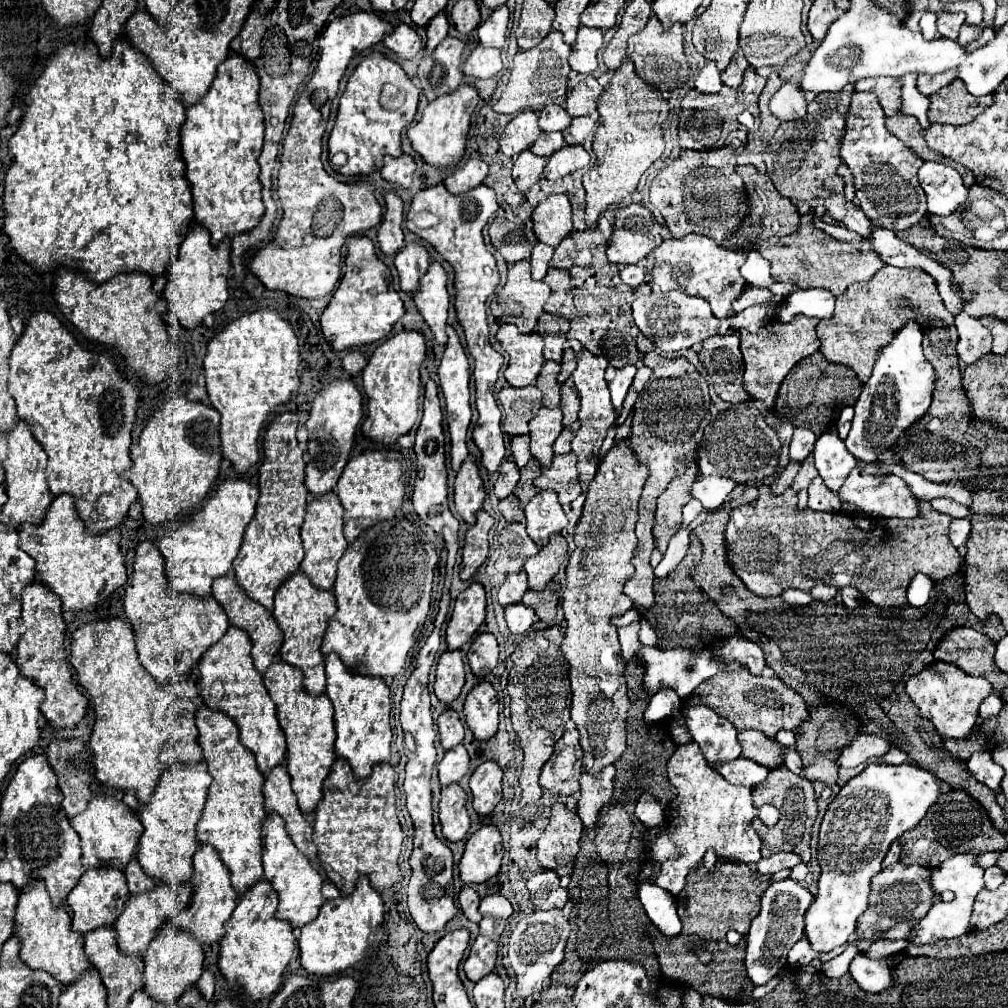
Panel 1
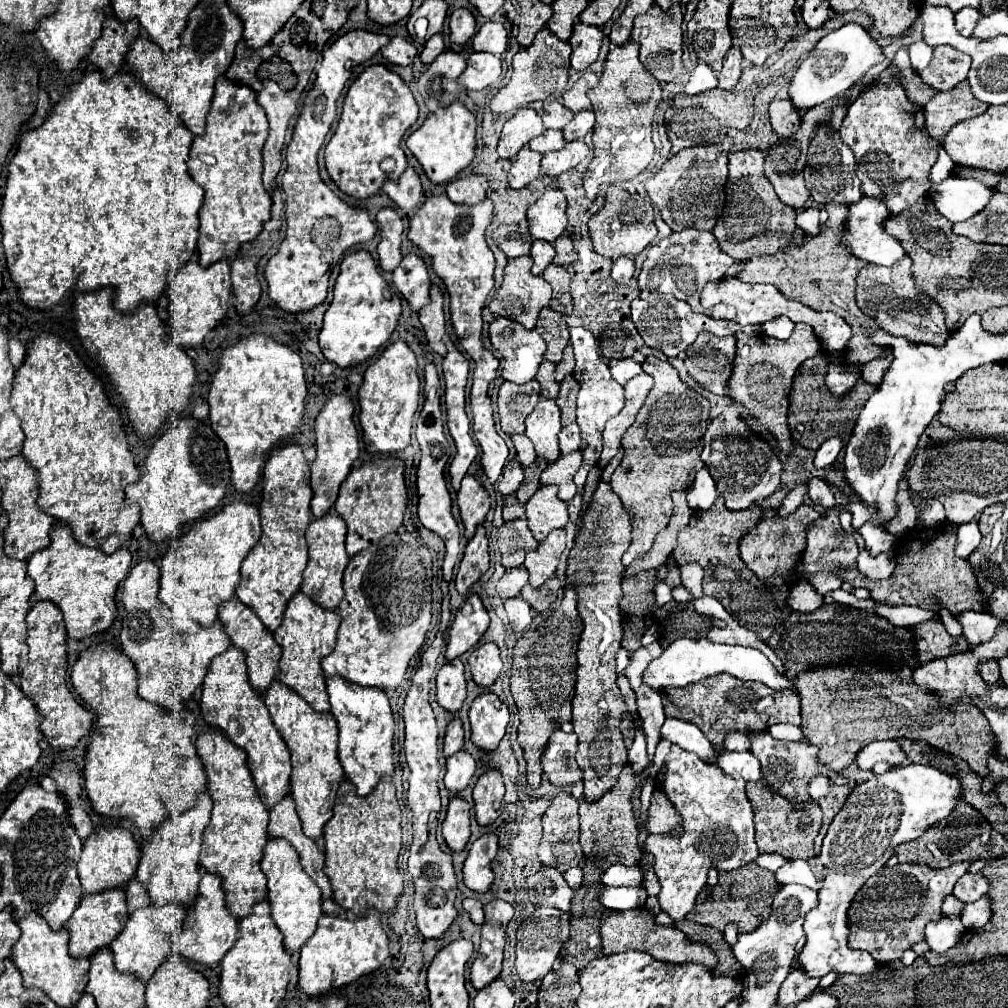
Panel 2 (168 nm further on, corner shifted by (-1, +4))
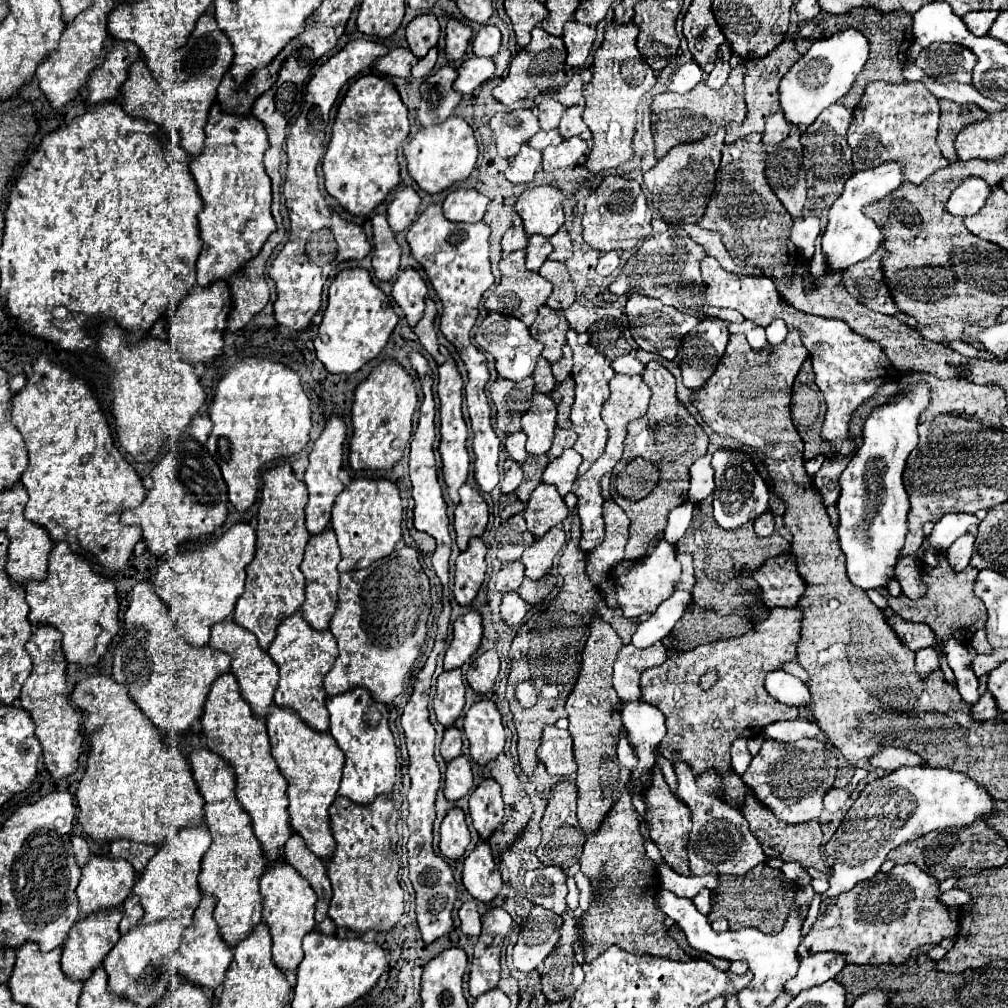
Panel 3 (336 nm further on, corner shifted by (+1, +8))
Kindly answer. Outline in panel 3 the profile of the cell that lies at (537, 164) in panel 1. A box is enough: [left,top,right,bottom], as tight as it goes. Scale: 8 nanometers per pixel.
[505,144,541,184]

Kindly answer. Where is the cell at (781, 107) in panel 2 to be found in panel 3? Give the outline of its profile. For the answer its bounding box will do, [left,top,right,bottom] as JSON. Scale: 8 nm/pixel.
[763,112,791,146]

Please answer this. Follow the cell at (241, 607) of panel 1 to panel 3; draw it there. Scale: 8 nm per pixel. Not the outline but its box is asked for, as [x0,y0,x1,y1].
[209,620,279,718]

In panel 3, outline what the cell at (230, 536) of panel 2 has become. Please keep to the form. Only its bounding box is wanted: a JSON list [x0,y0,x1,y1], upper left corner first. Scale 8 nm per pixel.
[153,524,255,648]

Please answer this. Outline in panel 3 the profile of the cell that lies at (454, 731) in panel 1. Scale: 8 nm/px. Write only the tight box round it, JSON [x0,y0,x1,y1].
[441,726,461,762]

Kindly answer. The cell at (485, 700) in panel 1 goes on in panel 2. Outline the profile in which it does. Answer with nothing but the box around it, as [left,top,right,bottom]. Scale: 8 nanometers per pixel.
[469,692,509,750]

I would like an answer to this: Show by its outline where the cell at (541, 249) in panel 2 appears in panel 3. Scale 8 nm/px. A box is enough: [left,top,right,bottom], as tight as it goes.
[525,236,553,270]

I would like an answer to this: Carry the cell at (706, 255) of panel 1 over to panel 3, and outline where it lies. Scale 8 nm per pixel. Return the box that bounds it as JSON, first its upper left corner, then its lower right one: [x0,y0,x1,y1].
[609,226,745,324]

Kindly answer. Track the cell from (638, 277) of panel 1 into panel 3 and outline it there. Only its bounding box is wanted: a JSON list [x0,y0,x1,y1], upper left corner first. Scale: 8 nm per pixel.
[595,252,619,276]

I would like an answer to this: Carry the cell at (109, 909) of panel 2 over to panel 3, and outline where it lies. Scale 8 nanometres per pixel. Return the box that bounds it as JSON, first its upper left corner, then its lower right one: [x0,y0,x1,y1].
[61,910,123,982]

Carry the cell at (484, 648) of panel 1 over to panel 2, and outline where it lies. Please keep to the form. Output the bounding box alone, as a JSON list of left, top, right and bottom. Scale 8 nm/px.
[469,642,503,686]

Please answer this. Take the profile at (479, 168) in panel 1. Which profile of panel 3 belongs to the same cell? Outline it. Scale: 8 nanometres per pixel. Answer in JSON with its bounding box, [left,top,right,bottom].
[443,190,489,222]

